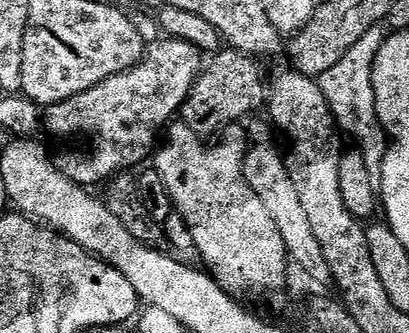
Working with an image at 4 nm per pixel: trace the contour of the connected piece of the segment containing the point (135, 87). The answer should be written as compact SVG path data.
M167 36L161 39L161 42L149 41L140 61L129 70L86 88L86 92L55 102L43 111L42 126L45 131L48 129L50 137L60 142L80 138L80 150L68 150L58 158L61 172L78 185L92 188L95 182L104 184L121 172L131 171L134 168L131 166L153 153L156 133L160 129L161 133L181 113L192 85L200 76L202 51L182 39Z

